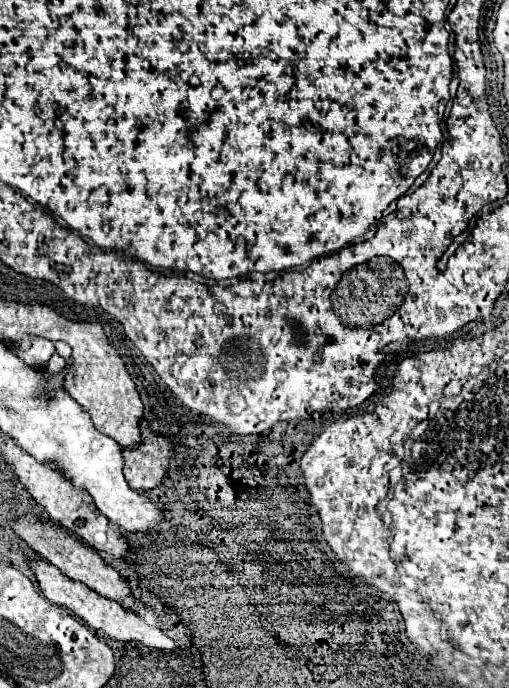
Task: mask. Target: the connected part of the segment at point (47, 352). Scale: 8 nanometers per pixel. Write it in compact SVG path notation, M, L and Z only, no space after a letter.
M36 338L34 344L30 346L30 350L16 350L16 354L22 356L30 366L46 364L55 352L56 349L53 342L42 340L42 338Z

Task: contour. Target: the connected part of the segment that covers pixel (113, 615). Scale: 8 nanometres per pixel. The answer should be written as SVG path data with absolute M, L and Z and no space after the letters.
M46 560L32 562L30 566L34 570L34 576L38 580L38 586L40 586L42 594L48 600L52 600L54 604L72 610L76 616L80 616L88 624L90 630L100 630L100 632L104 632L104 634L108 634L110 638L116 638L116 640L138 640L144 646L150 646L150 648L156 648L156 650L168 650L168 652L176 650L176 642L170 640L160 628L146 624L136 612L124 610L118 602L100 596L98 592L90 590L86 584L68 578L64 572L60 572L56 566L48 564Z

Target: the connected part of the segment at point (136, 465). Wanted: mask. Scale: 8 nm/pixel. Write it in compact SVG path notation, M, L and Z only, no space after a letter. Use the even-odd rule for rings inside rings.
M140 420L142 442L134 448L122 448L124 454L124 476L130 488L150 490L156 488L168 470L168 460L172 456L172 444L154 434L146 420Z

